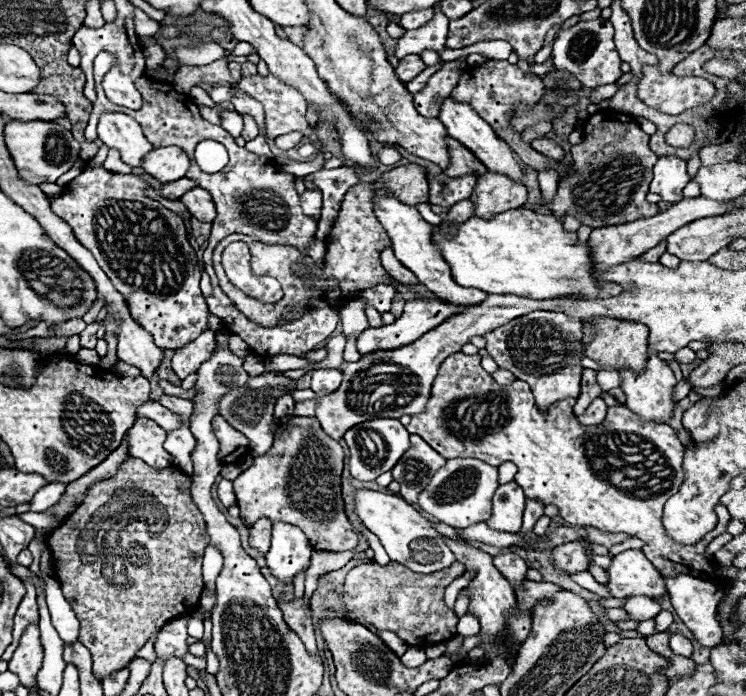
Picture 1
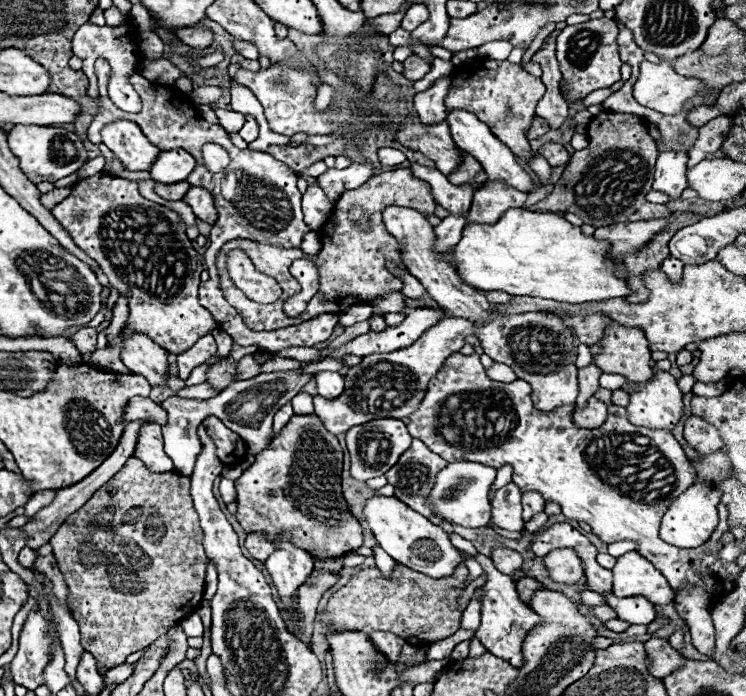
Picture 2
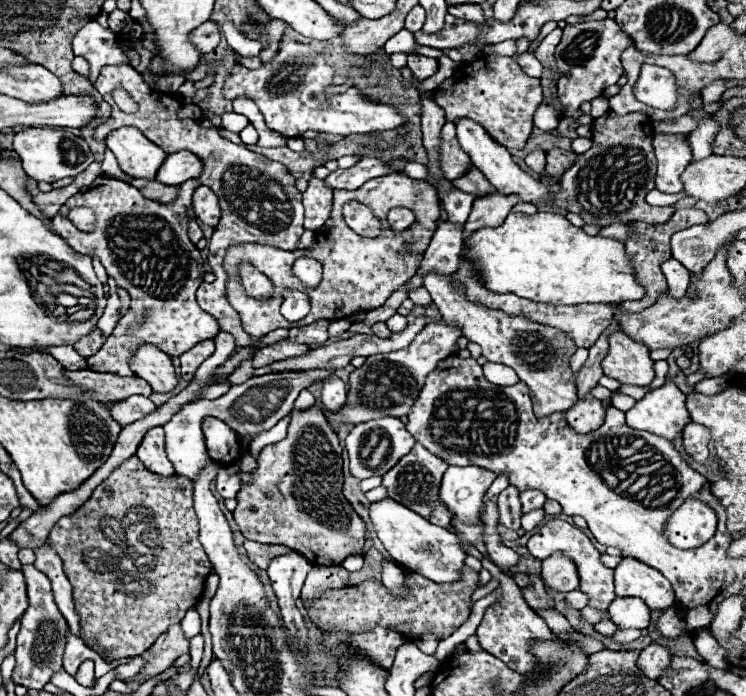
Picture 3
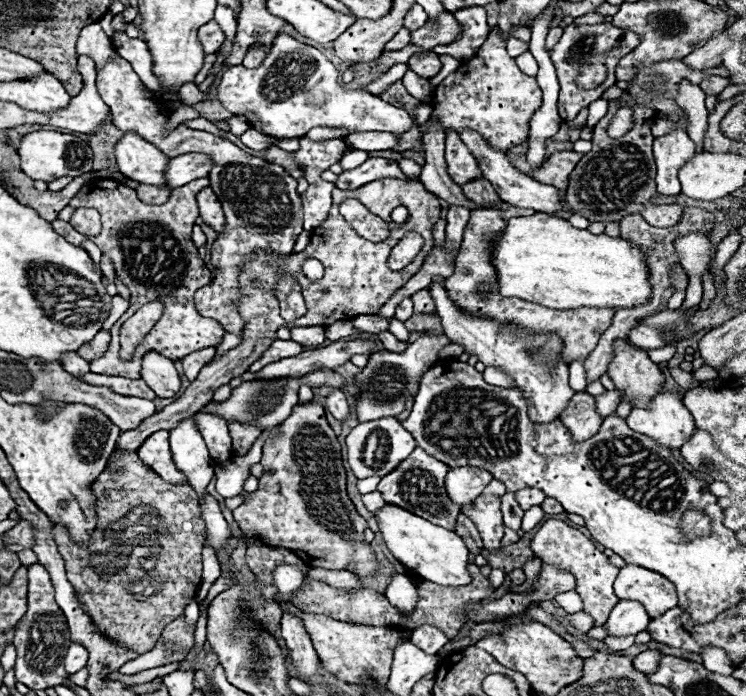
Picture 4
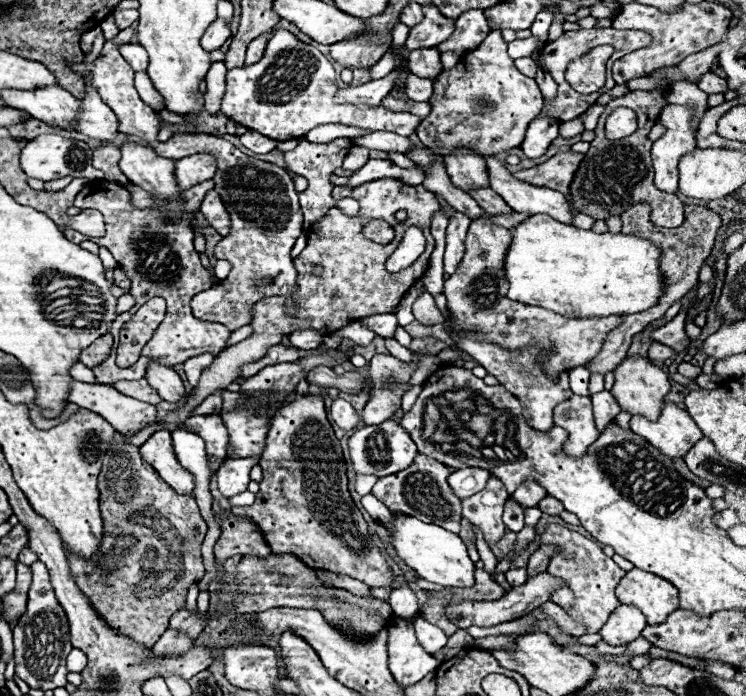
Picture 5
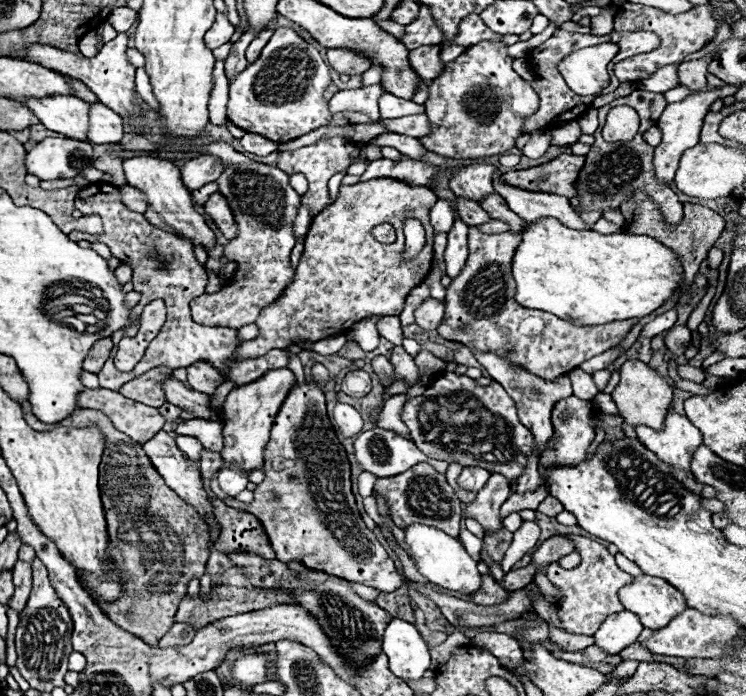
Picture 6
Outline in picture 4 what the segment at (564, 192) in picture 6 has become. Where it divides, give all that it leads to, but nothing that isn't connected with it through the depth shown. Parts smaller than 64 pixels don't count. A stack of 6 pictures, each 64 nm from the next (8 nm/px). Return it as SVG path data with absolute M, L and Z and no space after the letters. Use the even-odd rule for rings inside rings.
M556 152L556 154L552 154L552 156L550 156L550 158L540 166L540 168L532 170L532 172L526 174L526 176L534 178L534 180L538 180L538 182L542 182L542 184L550 184L550 186L554 186L554 188L558 188L558 190L566 190L568 174L574 170L574 166L578 164L580 158L582 158L580 152Z

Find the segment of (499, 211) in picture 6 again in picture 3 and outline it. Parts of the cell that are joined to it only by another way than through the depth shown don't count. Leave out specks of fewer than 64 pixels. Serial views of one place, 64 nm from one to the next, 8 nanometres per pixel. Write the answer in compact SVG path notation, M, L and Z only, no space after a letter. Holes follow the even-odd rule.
M472 168L462 178L452 180L452 184L456 188L460 188L462 192L470 192L472 196L486 196L486 192L496 192L496 188L482 176L482 172L478 168Z

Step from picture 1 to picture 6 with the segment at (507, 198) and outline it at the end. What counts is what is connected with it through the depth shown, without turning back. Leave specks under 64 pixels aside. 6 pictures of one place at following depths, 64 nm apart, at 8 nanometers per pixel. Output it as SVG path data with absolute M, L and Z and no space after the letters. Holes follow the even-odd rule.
M470 228L468 262L446 290L446 314L438 326L438 334L442 338L460 342L472 350L478 348L480 352L498 352L498 356L506 356L510 364L518 364L536 376L554 380L572 372L582 362L614 348L614 344L618 344L618 340L634 328L634 320L574 326L554 314L518 306L514 300L512 276L512 258L514 248L518 248L518 240L520 236L512 232L482 234L480 230ZM510 348L514 348L514 352L510 352Z

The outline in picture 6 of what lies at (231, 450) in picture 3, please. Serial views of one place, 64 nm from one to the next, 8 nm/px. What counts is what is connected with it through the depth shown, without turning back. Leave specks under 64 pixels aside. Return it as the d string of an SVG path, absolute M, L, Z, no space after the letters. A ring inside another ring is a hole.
M176 420L172 424L174 432L178 436L192 436L202 442L204 448L220 452L224 446L222 440L222 424L220 422L210 422L210 420Z

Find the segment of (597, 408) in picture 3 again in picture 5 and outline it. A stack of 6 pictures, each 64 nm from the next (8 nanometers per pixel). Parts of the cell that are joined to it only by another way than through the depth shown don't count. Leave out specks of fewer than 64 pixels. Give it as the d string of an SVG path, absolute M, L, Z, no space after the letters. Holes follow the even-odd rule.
M572 396L554 408L554 424L568 432L564 452L570 458L584 456L586 448L598 438L592 416L592 402L588 396Z

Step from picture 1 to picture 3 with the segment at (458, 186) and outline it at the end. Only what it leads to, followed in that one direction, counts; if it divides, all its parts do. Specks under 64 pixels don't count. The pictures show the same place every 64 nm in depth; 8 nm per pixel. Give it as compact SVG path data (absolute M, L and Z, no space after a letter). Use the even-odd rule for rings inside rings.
M406 162L404 166L404 174L410 176L410 178L416 178L416 180L426 180L426 166L418 164L418 162ZM450 190L448 194L442 194L440 196L440 202L444 206L444 210L448 212L448 220L452 224L458 224L460 228L466 224L466 216L470 214L470 208L472 208L472 202L474 202L474 196L462 192L462 190Z

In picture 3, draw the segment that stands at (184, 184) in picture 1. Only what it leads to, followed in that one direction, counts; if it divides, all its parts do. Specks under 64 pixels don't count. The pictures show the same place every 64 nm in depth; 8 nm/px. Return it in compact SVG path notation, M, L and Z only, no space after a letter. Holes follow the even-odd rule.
M150 182L148 186L140 188L142 196L148 198L148 200L156 200L156 202L172 202L176 196L178 196L178 188L166 188L164 184L158 184L158 182Z

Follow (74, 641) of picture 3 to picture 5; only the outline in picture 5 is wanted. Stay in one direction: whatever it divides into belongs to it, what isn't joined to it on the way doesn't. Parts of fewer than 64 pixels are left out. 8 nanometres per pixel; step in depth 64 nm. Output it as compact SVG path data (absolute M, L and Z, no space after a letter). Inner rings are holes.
M74 648L68 656L68 670L70 672L82 672L84 668L86 668L86 656L84 656L82 650Z

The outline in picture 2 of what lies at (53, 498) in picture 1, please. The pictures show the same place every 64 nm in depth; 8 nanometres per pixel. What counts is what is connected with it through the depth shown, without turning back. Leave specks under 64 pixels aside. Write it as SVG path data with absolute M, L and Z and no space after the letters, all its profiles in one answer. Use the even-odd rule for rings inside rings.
M46 490L39 493L35 493L28 503L24 506L25 516L32 517L36 512L38 512L40 509L48 506L51 504L56 497L56 491L54 490Z

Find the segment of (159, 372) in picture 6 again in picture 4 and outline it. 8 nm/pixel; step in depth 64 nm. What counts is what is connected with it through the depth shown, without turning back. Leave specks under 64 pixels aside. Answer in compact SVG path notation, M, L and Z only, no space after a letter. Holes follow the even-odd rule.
M86 374L84 378L80 378L88 384L94 384L94 386L108 386L110 390L114 390L116 394L122 394L122 396L138 396L138 398L148 398L148 400L154 400L156 394L146 386L146 382L140 378L140 380L130 380L130 378L120 378L120 376L100 376L100 374Z

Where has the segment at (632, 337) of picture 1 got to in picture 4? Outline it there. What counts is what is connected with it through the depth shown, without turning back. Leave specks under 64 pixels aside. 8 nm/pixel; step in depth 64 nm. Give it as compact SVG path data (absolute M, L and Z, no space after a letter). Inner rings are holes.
M628 342L614 344L614 360L610 362L608 376L614 380L620 398L630 402L632 408L646 408L650 400L664 390L664 374L654 364L646 350L636 350Z

